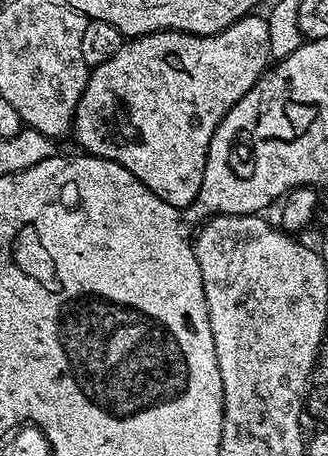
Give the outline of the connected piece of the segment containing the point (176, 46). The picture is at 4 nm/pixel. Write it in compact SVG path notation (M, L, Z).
M155 31L152 35L136 35L128 38L121 45L121 49L117 49L117 53L113 53L113 57L109 57L109 61L90 68L87 84L75 110L73 124L73 136L75 135L76 141L83 146L80 148L88 155L96 155L98 159L108 159L114 163L120 163L122 167L129 169L129 173L133 173L133 177L137 177L137 181L141 181L141 185L145 185L150 191L157 193L157 197L161 197L161 201L173 205L176 209L182 209L194 203L201 189L201 177L205 173L209 141L213 141L213 133L217 129L217 125L221 125L225 113L229 113L233 104L241 97L245 97L245 93L249 93L249 89L253 89L253 85L262 77L263 72L267 70L273 59L267 34L231 34L235 33L190 35L184 31Z

